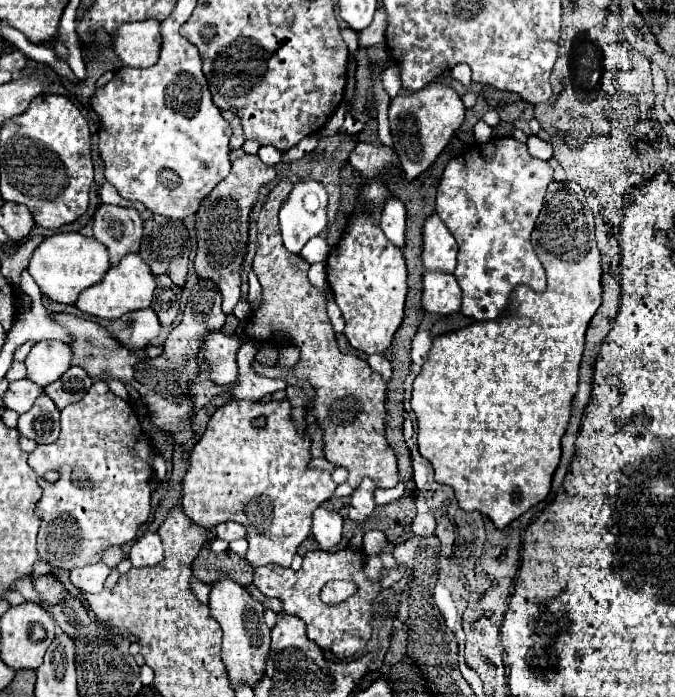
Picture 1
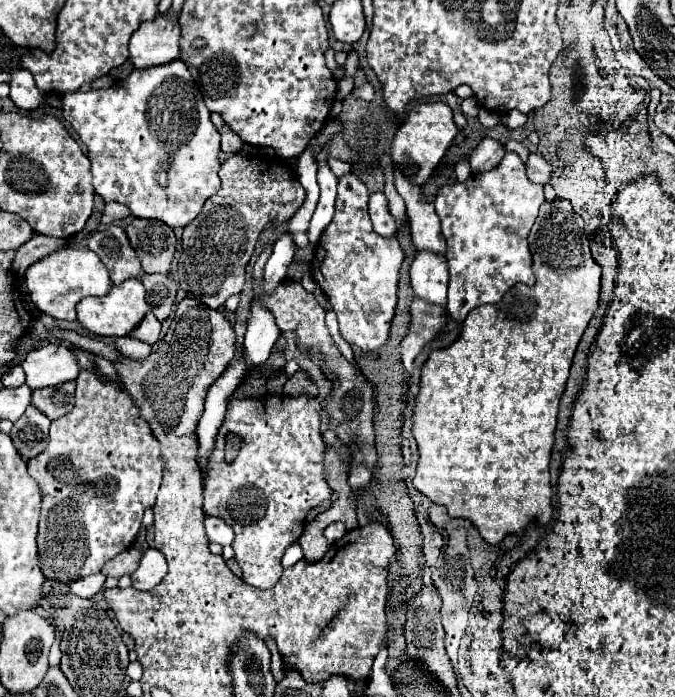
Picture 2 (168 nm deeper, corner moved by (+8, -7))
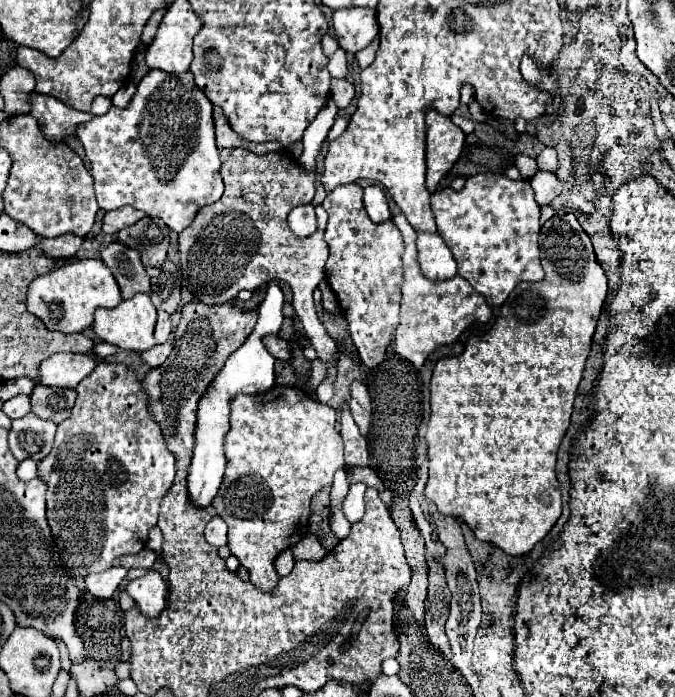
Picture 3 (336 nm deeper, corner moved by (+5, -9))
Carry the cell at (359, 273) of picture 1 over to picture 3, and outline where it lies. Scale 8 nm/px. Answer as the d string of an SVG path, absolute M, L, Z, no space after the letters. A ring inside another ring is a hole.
M357 183L335 187L325 197L323 207L329 213L329 223L325 229L325 241L329 245L325 275L349 323L351 339L359 349L361 361L367 367L375 367L383 361L385 349L391 343L399 323L403 239L391 221L375 225L367 217L363 205L363 187Z

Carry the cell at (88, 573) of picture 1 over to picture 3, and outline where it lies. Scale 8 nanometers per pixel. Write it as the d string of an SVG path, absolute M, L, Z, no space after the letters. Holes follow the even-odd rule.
M111 567L103 573L91 573L91 575L85 577L85 589L91 595L101 597L101 599L113 597L113 593L121 585L125 573L127 573L127 569L123 569L123 567Z

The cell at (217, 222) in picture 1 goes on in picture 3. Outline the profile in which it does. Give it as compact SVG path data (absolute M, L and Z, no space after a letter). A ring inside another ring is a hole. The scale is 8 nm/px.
M243 147L233 149L229 159L221 165L221 177L225 183L225 193L223 197L213 203L203 207L203 211L197 213L195 221L179 233L179 253L181 253L181 273L187 283L187 289L193 293L195 301L215 305L215 303L229 303L237 297L241 289L255 291L261 285L267 285L273 277L279 281L287 281L293 291L293 307L297 311L297 317L311 341L311 347L317 351L319 361L325 365L327 375L323 383L315 389L315 395L321 403L329 403L333 397L333 385L337 381L337 355L339 349L335 341L329 337L323 321L317 315L315 303L313 303L313 291L317 285L325 279L325 261L329 255L327 243L323 239L323 231L315 231L309 237L295 239L287 227L287 215L293 207L311 203L315 197L315 171L307 173L301 169L287 151L277 151L277 153L267 153L267 155L255 155Z

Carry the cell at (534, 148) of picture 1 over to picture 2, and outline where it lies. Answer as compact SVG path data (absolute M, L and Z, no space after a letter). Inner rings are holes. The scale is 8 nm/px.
M530 153L526 173L528 173L530 181L534 181L538 185L548 185L550 177L552 177L552 167L550 167L550 163L544 157L540 157L536 153Z

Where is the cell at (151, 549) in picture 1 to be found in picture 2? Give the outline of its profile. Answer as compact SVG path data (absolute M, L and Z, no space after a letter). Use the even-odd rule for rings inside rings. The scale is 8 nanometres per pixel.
M148 549L142 555L138 569L132 573L132 587L138 591L154 589L166 573L166 559L158 549Z

